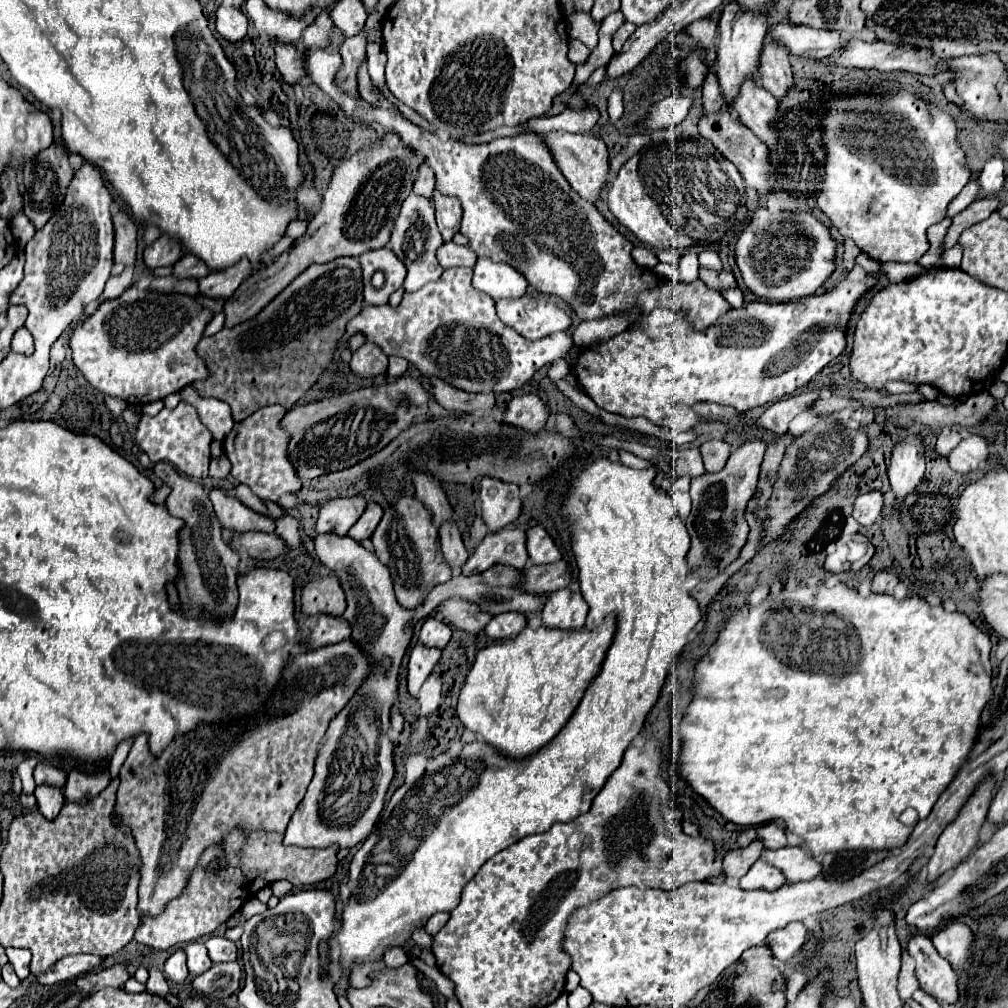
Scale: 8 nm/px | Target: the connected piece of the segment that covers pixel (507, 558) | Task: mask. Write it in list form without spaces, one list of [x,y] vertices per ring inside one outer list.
[[[521,524],[517,528],[503,528],[499,532],[491,532],[483,538],[483,542],[475,548],[473,556],[469,556],[467,564],[463,566],[465,576],[481,574],[493,564],[509,564],[515,568],[525,568],[529,554],[527,554],[527,536],[529,524]]]

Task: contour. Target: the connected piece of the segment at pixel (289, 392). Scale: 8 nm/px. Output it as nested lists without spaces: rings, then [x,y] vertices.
[[[335,258],[323,266],[309,266],[255,318],[199,340],[195,350],[203,358],[209,378],[193,382],[193,386],[203,396],[231,404],[237,422],[257,408],[277,402],[289,410],[333,362],[345,326],[361,306],[363,280],[357,258]]]

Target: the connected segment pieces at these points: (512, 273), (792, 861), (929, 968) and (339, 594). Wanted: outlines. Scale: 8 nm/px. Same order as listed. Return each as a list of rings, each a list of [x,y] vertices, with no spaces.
[[[479,258],[473,272],[473,286],[493,300],[521,298],[527,292],[527,280],[509,264],[495,264],[489,258]]]
[[[785,846],[779,850],[763,850],[761,860],[771,866],[777,866],[787,882],[811,880],[821,872],[821,864],[811,858],[801,846]]]
[[[917,934],[911,938],[907,950],[915,960],[915,974],[921,988],[933,994],[939,1002],[955,1006],[959,1002],[957,974],[953,972],[951,964],[939,956],[933,942],[927,936]]]
[[[329,576],[329,578],[321,578],[317,582],[309,582],[307,586],[303,586],[301,610],[305,614],[325,612],[331,616],[341,616],[345,608],[347,608],[347,600],[345,600],[339,578]]]

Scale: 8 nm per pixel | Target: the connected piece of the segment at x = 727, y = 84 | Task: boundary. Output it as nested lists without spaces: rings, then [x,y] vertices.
[[[729,2],[729,6],[725,6],[725,10],[721,14],[719,30],[721,30],[721,42],[717,46],[717,80],[719,80],[727,106],[731,106],[731,102],[735,102],[735,94],[739,94],[743,82],[747,78],[753,78],[757,82],[757,78],[759,78],[757,68],[759,68],[761,52],[763,52],[767,18],[763,14],[741,10],[737,6],[737,2]]]

